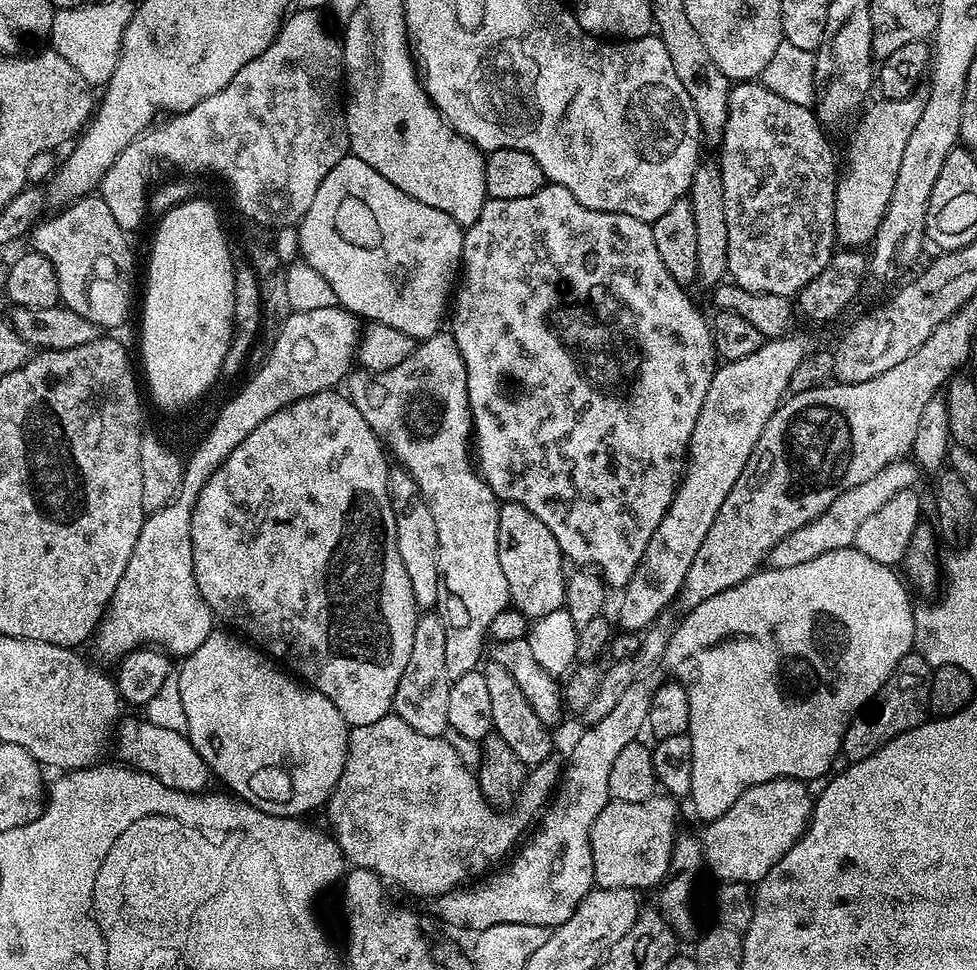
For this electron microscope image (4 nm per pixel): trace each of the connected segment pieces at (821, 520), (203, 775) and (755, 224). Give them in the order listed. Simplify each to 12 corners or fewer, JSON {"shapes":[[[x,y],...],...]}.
{"shapes":[[[911,459],[846,490],[816,520],[786,534],[773,568],[855,545],[894,494],[915,489]],[[125,719],[114,752],[170,790],[203,793],[210,773],[187,735]],[[731,85],[731,283],[826,270],[838,160],[811,107]]]}

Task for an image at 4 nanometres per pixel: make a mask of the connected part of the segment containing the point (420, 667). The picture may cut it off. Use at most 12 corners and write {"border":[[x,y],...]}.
{"border":[[416,617],[410,662],[392,712],[422,734],[444,736],[452,681],[446,626]]}

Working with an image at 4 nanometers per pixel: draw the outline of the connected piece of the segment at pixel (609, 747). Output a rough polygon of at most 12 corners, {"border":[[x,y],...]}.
{"border":[[634,681],[566,756],[536,837],[435,897],[456,928],[555,929],[594,888],[614,758],[648,723]]}

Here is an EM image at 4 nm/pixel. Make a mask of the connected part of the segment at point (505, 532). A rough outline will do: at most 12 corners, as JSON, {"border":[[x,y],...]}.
{"border":[[501,503],[498,562],[529,621],[564,607],[566,557],[521,504]]}

